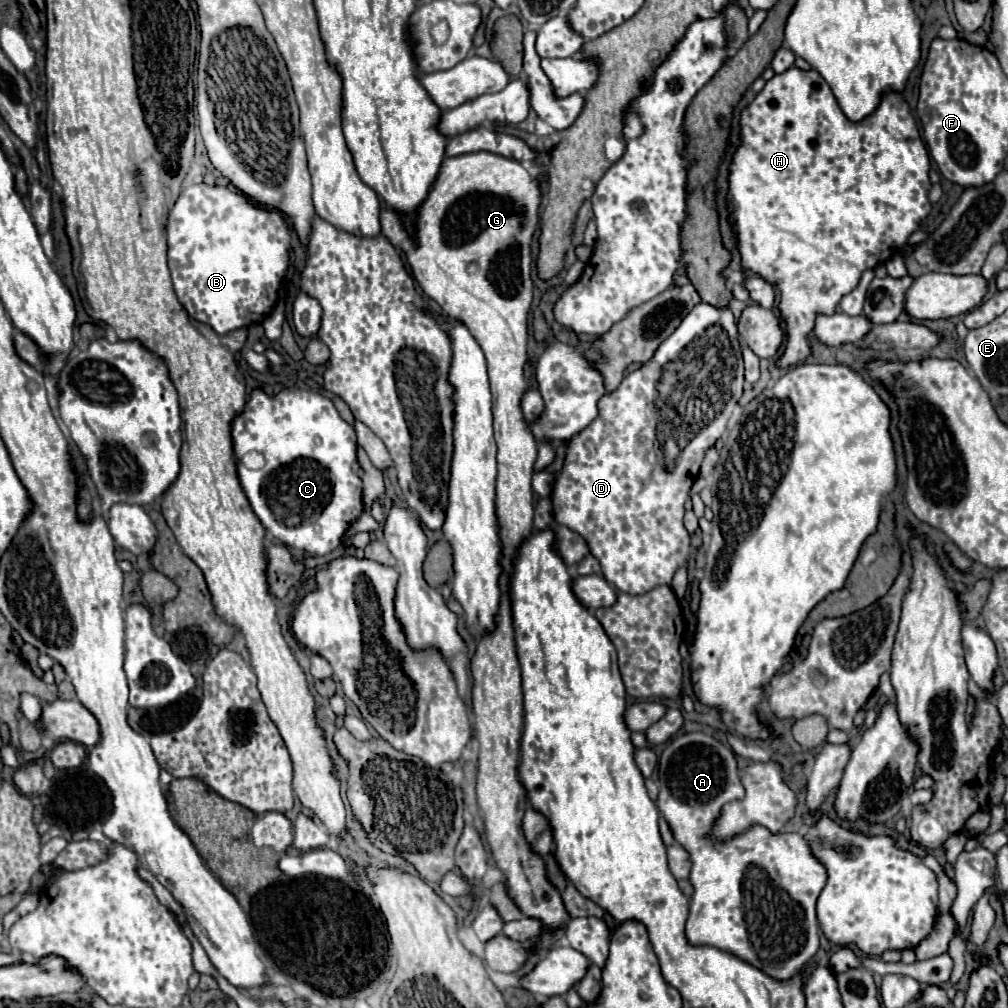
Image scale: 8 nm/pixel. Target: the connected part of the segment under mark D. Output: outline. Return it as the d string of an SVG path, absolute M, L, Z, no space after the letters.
M700 302L692 308L692 312L682 320L682 324L676 328L676 332L666 338L660 348L656 350L654 358L648 360L646 364L642 364L638 370L634 370L632 374L628 374L622 384L618 386L616 394L606 394L600 400L600 414L596 418L596 422L592 422L592 426L584 428L580 434L576 434L568 446L568 456L562 468L562 476L568 478L568 482L556 482L554 490L552 490L552 504L554 504L554 520L562 526L568 526L570 530L578 532L580 536L586 538L590 552L600 560L602 566L602 574L604 578L608 578L608 582L612 582L612 586L616 586L618 590L626 592L626 594L646 594L656 586L664 586L670 584L676 570L680 570L686 564L686 558L690 554L690 536L682 524L682 516L684 516L684 502L688 500L690 488L694 484L694 480L700 474L700 464L706 456L706 452L722 438L722 434L726 432L728 420L732 416L732 410L736 406L736 402L740 400L744 390L744 360L742 360L742 346L740 346L740 334L734 322L734 314L728 308L716 310L716 306L710 306L706 302Z

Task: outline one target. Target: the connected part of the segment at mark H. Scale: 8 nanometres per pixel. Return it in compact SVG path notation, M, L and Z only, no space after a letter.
M792 68L792 70L786 70L784 74L776 74L772 80L766 82L764 90L742 112L740 122L742 122L742 146L736 150L732 166L730 166L728 200L730 200L730 210L732 210L732 224L734 224L738 238L740 238L740 254L742 254L744 268L762 276L770 284L776 284L776 288L780 290L780 312L782 312L782 318L784 318L788 330L786 330L786 342L784 342L786 350L784 350L778 364L792 366L792 364L802 362L810 354L806 334L812 332L816 314L834 314L842 296L846 296L848 292L852 292L858 286L860 274L864 270L872 270L878 264L884 264L886 260L890 260L906 244L908 236L918 230L920 222L928 216L928 212L930 212L930 202L928 202L930 158L928 158L928 150L920 138L920 132L916 128L916 120L910 114L910 108L900 94L884 96L884 102L880 102L876 114L864 118L864 122L854 124L844 116L830 86L816 70L802 72L800 68Z

